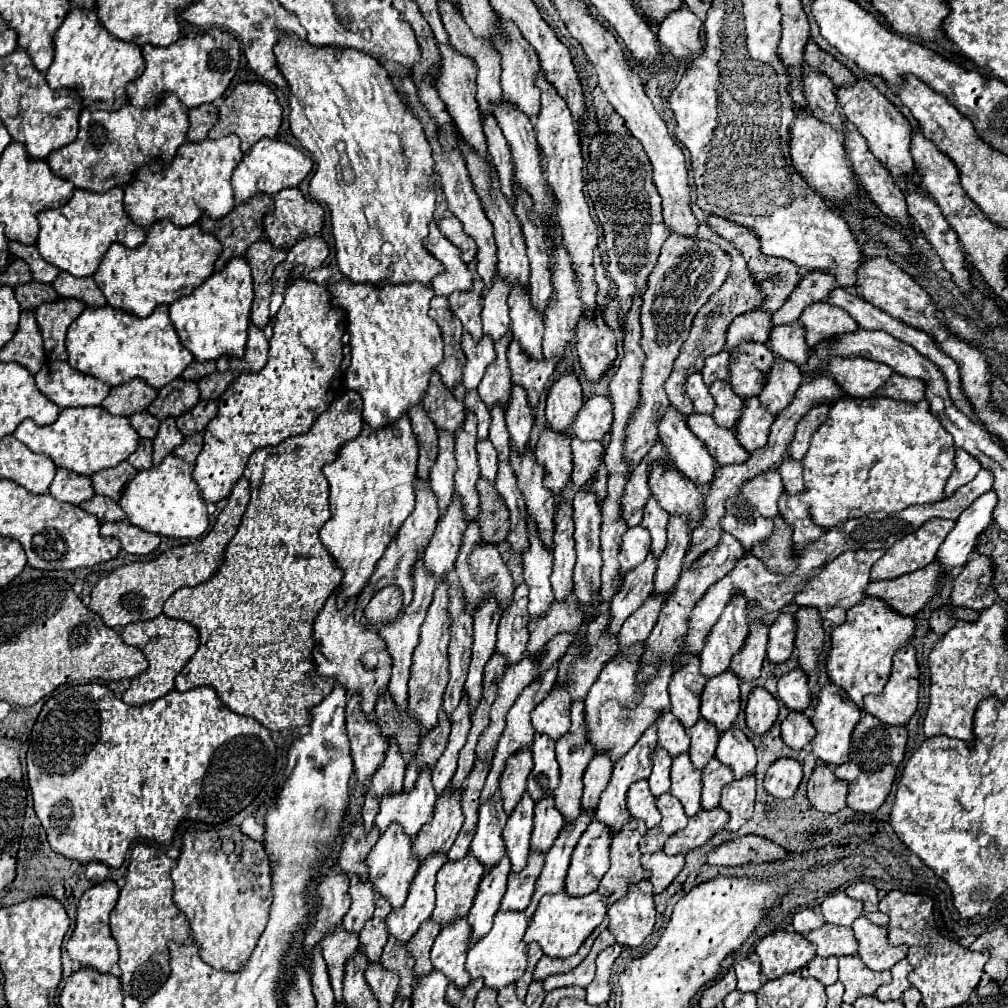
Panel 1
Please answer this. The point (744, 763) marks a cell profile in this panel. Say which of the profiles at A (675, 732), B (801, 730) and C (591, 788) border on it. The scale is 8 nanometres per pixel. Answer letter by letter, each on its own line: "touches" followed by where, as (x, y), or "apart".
A: apart
B: apart
C: apart

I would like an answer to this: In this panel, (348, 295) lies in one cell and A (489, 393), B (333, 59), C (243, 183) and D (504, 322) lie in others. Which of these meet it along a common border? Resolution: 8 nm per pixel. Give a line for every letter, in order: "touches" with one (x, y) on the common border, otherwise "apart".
A: apart
B: touches (388, 283)
C: apart
D: apart

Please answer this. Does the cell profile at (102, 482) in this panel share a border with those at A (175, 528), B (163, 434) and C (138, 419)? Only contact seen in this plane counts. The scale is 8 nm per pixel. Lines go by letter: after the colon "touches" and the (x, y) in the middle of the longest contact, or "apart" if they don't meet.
A: touches (125, 486)
B: apart
C: apart

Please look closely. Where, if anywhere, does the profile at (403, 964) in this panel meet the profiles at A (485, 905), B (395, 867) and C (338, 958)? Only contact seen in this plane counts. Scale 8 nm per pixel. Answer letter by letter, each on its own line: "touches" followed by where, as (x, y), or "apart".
A: apart
B: apart
C: apart

